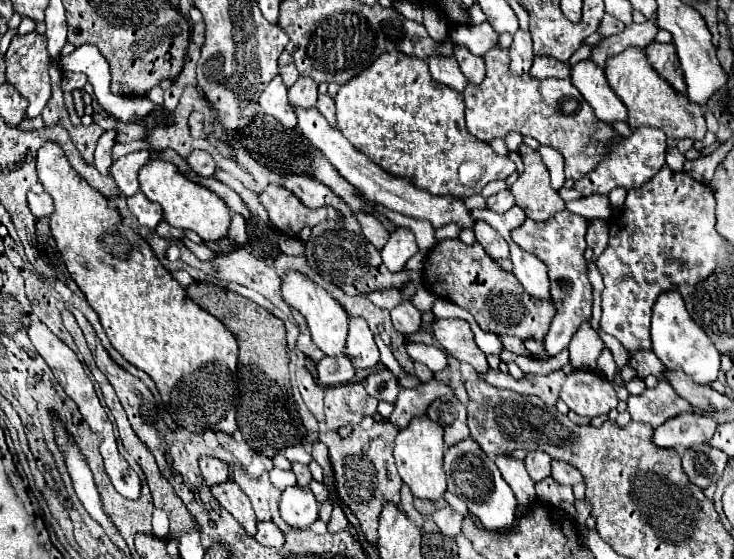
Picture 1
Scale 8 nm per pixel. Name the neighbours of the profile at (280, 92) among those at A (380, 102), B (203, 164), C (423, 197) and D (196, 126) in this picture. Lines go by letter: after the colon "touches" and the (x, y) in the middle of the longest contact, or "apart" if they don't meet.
A: apart
B: apart
C: touches (294, 116)
D: apart

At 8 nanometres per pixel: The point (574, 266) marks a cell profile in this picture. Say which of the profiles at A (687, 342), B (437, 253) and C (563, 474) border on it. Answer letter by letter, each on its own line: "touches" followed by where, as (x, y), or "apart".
A: apart
B: touches (552, 318)
C: apart

